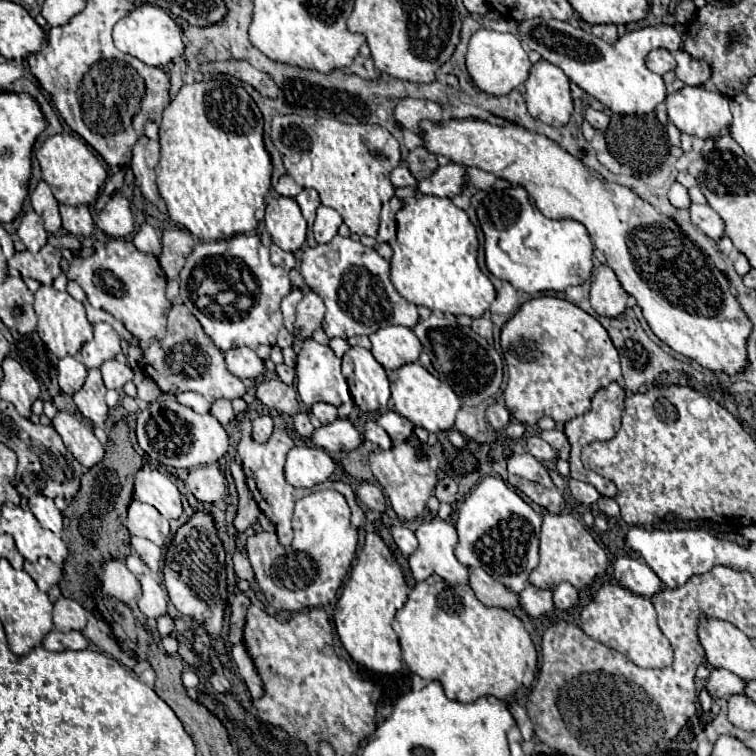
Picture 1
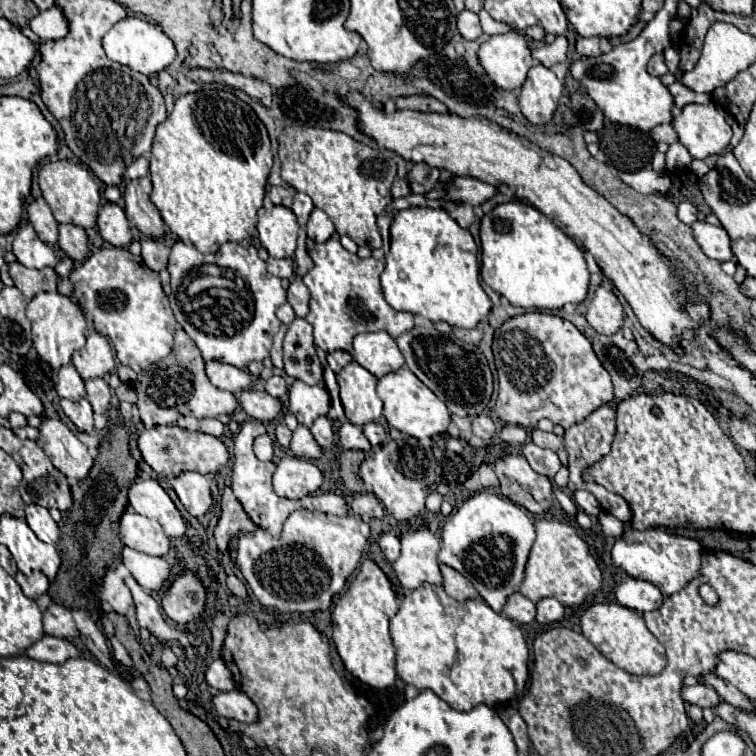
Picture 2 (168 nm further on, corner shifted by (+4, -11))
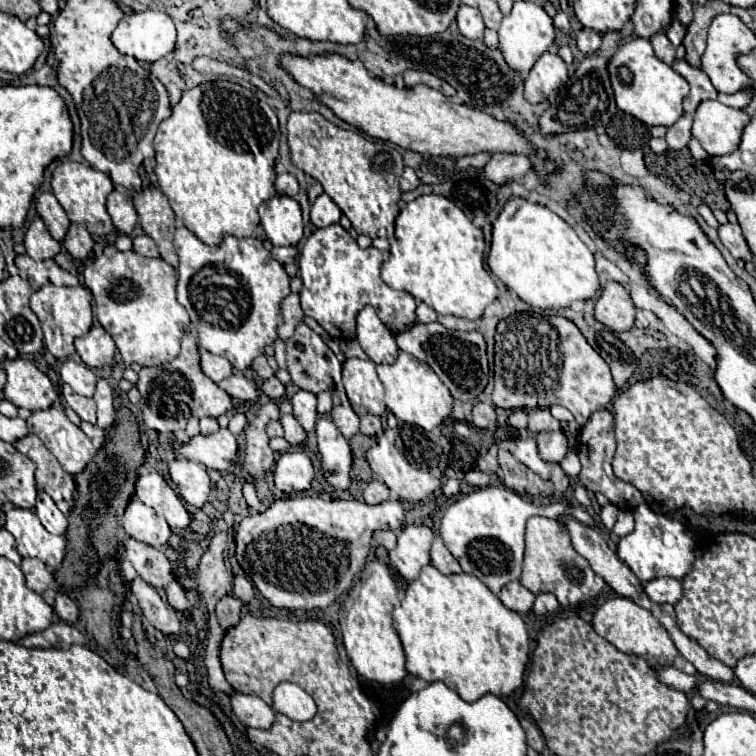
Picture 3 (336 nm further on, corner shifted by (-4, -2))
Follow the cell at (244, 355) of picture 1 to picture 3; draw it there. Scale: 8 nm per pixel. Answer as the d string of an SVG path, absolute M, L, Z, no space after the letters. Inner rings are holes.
M205 349L199 351L199 365L201 365L201 371L215 383L223 381L227 375L233 375L233 367L227 359L223 359L219 355L213 355Z

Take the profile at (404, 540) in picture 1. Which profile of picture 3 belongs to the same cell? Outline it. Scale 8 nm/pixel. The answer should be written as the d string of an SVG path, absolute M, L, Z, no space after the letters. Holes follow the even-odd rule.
M375 531L373 541L383 545L387 551L391 551L395 547L395 543L397 543L397 535L393 531Z

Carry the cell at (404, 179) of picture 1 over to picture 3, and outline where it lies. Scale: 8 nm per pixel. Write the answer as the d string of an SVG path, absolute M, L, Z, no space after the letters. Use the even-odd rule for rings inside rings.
M405 167L405 173L401 175L401 181L399 183L401 183L401 191L413 191L415 187L421 185L419 177L415 175L415 171L411 167Z

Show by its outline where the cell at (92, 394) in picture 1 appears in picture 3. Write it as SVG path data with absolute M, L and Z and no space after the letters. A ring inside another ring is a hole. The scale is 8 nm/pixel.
M63 385L61 395L67 401L67 405L81 417L81 421L95 423L95 401L93 399L83 397L83 395L77 395L69 385Z

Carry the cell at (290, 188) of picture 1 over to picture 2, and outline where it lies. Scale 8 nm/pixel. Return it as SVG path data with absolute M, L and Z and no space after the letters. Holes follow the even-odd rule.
M271 186L269 188L269 198L273 204L289 208L293 204L293 196L295 196L295 190L291 190L291 188L283 188L283 186Z

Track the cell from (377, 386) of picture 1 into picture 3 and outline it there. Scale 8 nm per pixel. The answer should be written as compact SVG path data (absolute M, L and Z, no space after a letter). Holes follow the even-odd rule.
M347 359L343 363L343 385L353 411L361 415L383 415L387 411L383 401L383 385L377 377L371 359Z

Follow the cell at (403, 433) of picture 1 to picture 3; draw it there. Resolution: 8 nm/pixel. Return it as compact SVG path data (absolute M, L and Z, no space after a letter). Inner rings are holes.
M363 415L363 417L361 417L359 433L373 437L373 435L377 435L379 431L381 431L381 419L379 419L379 417L375 417L375 415Z

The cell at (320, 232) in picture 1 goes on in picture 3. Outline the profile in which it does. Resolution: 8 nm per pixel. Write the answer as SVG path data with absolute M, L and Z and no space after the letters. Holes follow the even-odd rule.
M327 193L319 195L311 205L310 221L315 227L327 227L331 223L337 223L339 217L341 217L341 209L333 203L333 199Z

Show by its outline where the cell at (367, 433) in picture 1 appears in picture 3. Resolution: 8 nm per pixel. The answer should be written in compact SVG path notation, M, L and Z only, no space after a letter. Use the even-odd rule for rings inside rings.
M343 401L339 405L333 405L333 409L329 411L329 417L331 421L337 425L337 429L347 437L351 439L357 431L359 431L359 417L355 415L355 411L351 409L349 401Z

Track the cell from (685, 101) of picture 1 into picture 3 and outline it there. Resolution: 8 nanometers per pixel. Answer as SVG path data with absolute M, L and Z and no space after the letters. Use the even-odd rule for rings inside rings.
M703 101L695 111L691 133L711 157L729 155L739 147L747 121L745 109L733 109L719 101Z

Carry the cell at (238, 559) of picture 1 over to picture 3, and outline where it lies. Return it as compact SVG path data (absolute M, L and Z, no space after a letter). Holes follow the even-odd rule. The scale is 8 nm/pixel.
M235 577L233 595L237 599L241 599L243 603L249 603L253 599L253 593L255 593L255 587L253 587L253 583L247 577Z

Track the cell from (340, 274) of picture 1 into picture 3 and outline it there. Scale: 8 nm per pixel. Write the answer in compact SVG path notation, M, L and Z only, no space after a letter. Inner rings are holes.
M333 223L329 227L323 227L323 229L317 229L303 245L303 251L299 255L299 275L301 275L301 281L303 281L303 289L301 289L301 307L305 311L307 317L313 317L331 337L337 337L337 339L343 339L343 341L349 341L355 337L355 317L357 313L365 307L365 305L371 305L379 319L397 335L397 333L403 333L407 331L409 327L415 325L415 299L407 293L407 291L397 291L397 289L391 289L383 283L381 279L381 265L383 265L383 253L375 247L367 247L367 249L361 249L357 245L357 241L339 225L339 223Z

